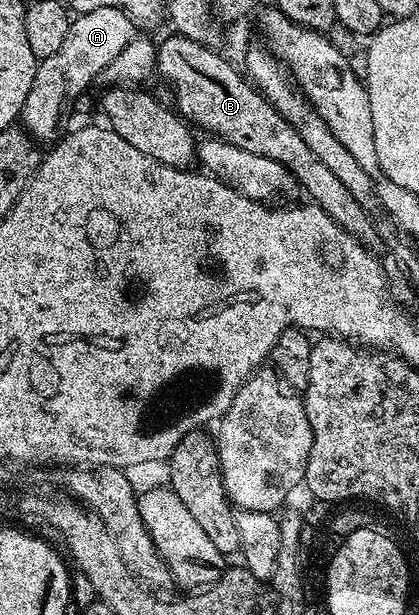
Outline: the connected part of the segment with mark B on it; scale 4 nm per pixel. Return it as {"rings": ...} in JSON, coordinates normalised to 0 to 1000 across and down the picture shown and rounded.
{"rings":[[[420,52],[411,54],[408,59],[411,62],[394,63],[389,70],[384,67],[377,70],[375,120],[377,125],[389,125],[408,138],[408,146],[418,151],[420,167],[415,166],[415,171],[422,174],[425,184],[449,200],[463,202],[468,207],[475,203],[480,210],[496,211],[492,216],[516,226],[532,226],[566,237],[580,237],[585,242],[601,244],[604,249],[671,254],[695,283],[711,294],[714,289],[723,294],[723,302],[733,307],[735,319],[742,320],[735,324],[749,333],[761,335],[816,374],[831,374],[869,400],[895,403],[895,398],[905,393],[905,380],[895,376],[893,364],[885,363],[888,350],[852,328],[847,320],[838,317],[833,306],[823,306],[823,299],[804,289],[802,281],[790,278],[788,273],[776,273],[776,267],[766,267],[766,260],[742,254],[733,246],[728,228],[718,228],[718,221],[709,221],[704,210],[666,187],[661,176],[652,176],[652,169],[637,164],[625,151],[582,125],[575,114],[575,122],[570,122],[568,111],[556,102],[539,101],[520,88],[525,86],[520,80],[496,78]]]}

